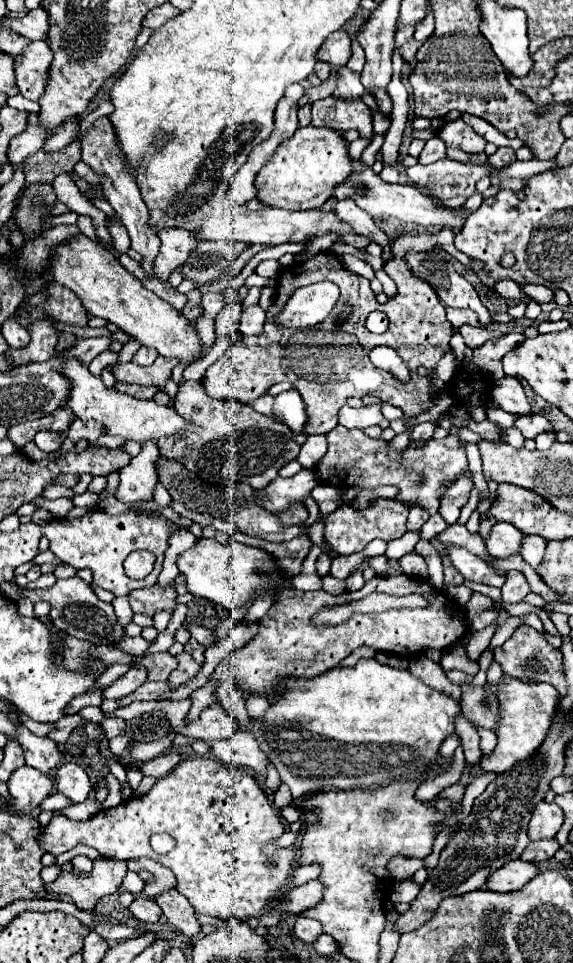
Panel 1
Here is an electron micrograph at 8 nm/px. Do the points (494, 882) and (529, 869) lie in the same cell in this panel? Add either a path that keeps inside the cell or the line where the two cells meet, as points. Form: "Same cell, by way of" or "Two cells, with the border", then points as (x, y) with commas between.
Same cell, by way of (511, 876)

